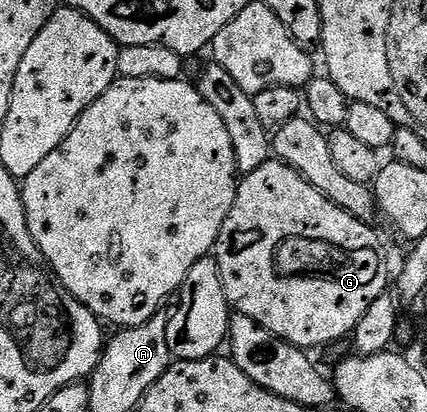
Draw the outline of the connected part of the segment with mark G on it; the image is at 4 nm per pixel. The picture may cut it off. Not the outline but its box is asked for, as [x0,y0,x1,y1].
[214,160,390,348]

